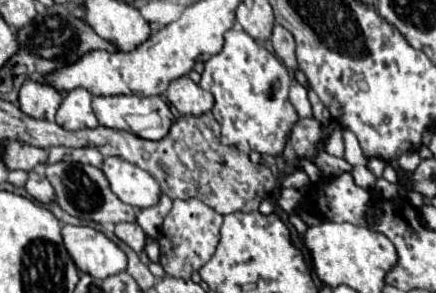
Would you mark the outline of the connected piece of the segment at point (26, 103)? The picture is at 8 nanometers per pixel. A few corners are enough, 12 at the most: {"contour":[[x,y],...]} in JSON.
{"contour":[[26,81],[20,109],[34,119],[54,121],[60,93]]}

